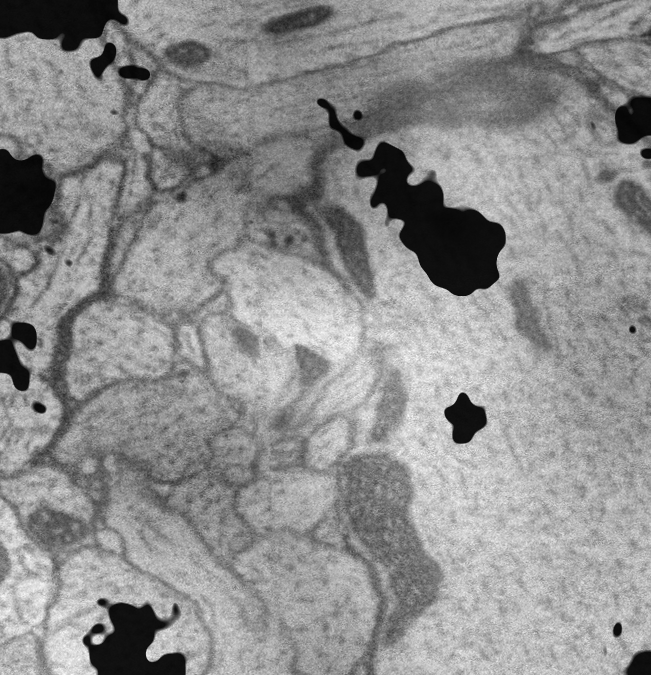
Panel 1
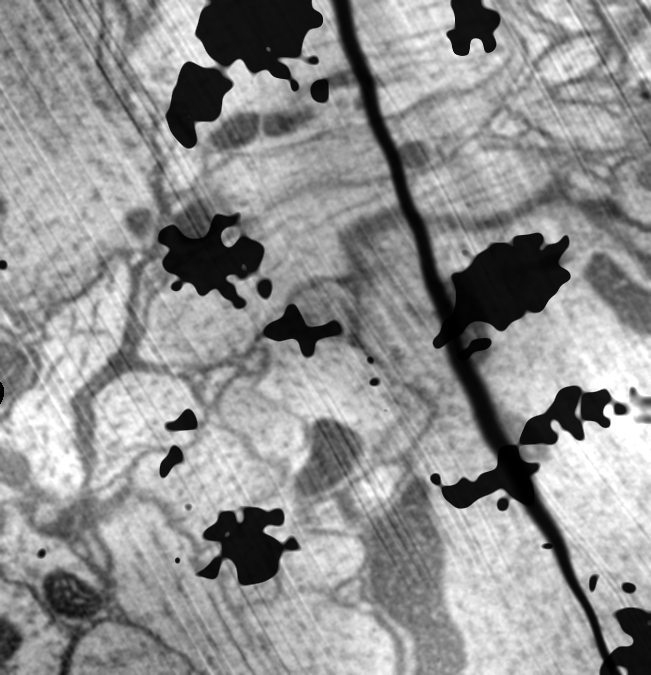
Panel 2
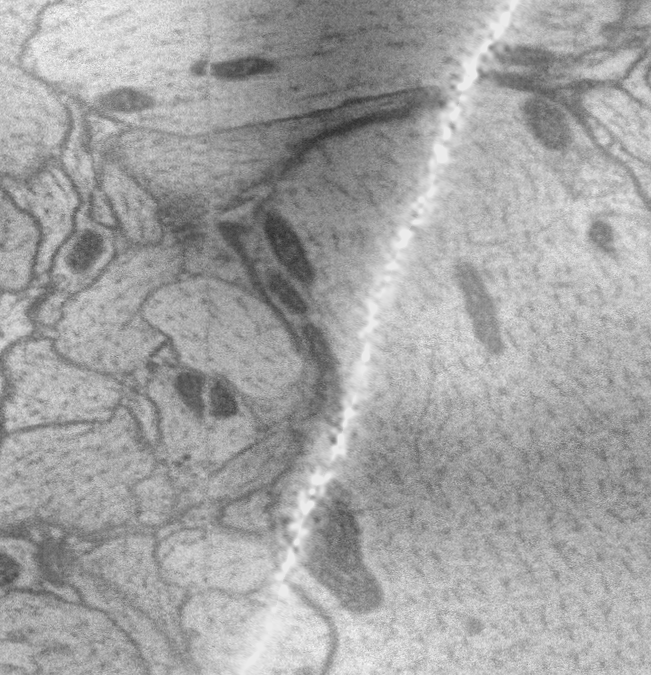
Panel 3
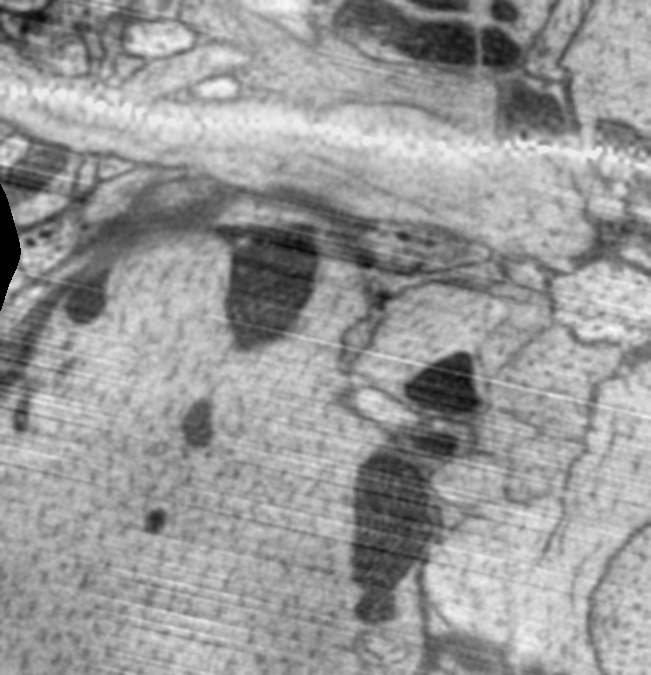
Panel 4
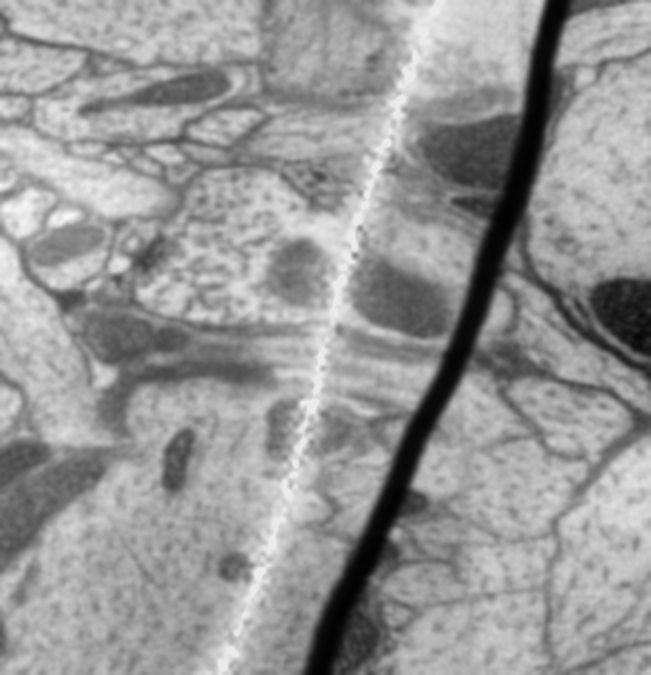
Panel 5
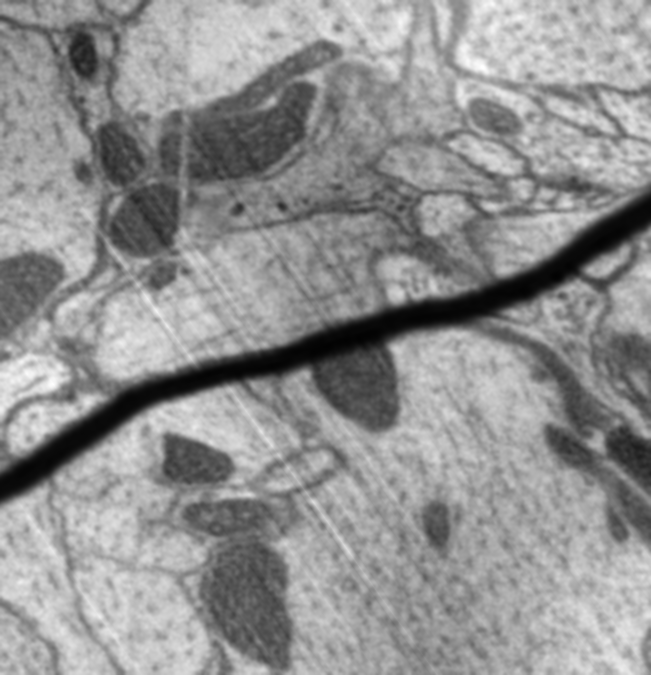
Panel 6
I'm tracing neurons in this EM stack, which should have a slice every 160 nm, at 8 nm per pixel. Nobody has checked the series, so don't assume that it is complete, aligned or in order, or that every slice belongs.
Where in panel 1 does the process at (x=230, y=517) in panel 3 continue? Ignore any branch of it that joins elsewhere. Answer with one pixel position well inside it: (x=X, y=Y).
(x=328, y=446)

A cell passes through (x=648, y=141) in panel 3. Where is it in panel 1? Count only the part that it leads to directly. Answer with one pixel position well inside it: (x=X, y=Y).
(x=640, y=67)

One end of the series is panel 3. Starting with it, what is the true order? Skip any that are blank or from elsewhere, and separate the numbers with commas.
3, 1, 2, 4, 6, 5

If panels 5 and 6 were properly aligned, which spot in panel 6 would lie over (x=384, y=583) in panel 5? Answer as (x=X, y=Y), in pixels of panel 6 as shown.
(x=210, y=546)

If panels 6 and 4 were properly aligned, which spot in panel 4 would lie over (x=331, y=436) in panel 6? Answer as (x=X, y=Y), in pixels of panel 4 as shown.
(x=300, y=369)

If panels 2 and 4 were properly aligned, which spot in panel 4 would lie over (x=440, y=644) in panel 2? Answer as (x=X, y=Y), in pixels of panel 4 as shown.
(x=373, y=590)

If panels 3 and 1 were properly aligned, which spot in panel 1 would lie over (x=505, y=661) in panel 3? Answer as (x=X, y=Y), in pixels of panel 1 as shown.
(x=566, y=622)

